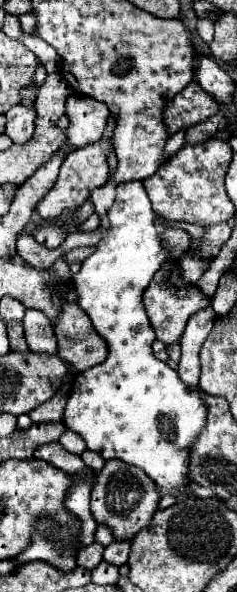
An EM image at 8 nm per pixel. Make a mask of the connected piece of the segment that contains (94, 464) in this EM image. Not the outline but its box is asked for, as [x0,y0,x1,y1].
[81,449,105,473]

